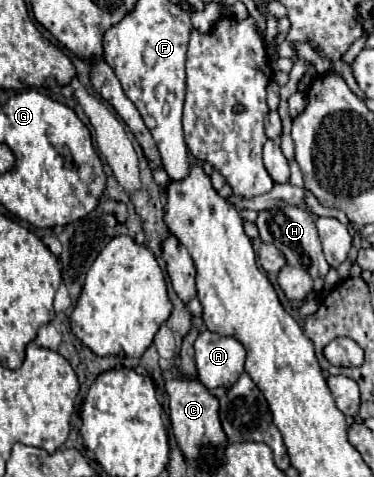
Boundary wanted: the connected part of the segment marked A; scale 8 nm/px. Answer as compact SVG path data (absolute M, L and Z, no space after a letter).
M209 330L199 332L195 340L195 364L197 364L197 378L211 390L217 386L231 388L235 380L243 374L245 364L245 348L231 336L219 336Z

